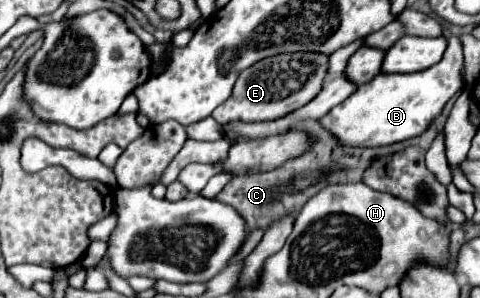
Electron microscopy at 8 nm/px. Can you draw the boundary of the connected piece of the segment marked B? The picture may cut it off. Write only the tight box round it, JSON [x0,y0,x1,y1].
[321,37,463,147]

